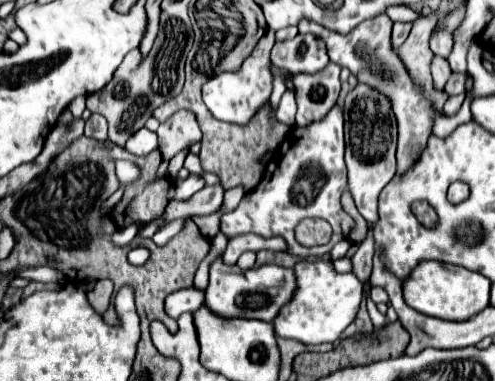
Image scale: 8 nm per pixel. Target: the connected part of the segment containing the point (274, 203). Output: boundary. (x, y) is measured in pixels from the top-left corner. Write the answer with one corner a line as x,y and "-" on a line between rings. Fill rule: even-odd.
332,107
324,119
310,123
308,127
292,127
266,163
262,181
248,191
240,205
222,217
220,231
228,237
240,233
256,233
260,237
282,237
288,245
286,253
296,257
322,257
330,249
348,237
354,219
342,209
340,197
346,189
346,163
344,163
344,117
340,107
-
304,217
320,217
332,225
332,241
320,247
302,247
294,239
294,227

